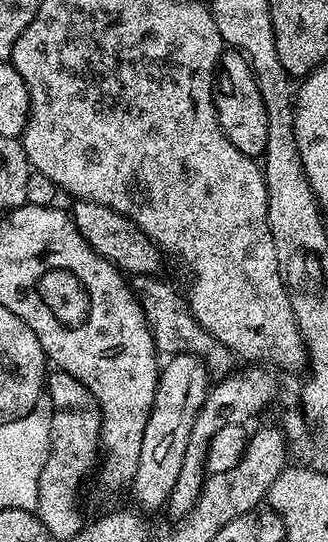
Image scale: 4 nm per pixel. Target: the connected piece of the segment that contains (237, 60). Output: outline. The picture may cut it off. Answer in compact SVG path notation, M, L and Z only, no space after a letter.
M222 53L215 75L213 102L227 140L231 140L231 144L235 144L235 148L248 158L260 159L267 148L267 112L263 108L263 96L259 96L259 84L253 79L253 69L242 54Z

